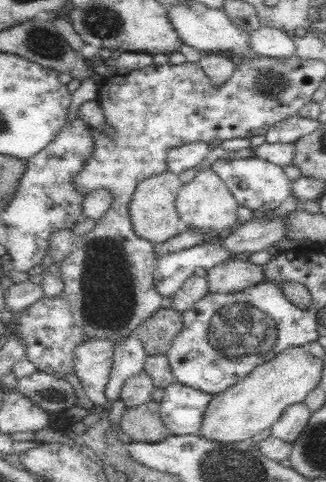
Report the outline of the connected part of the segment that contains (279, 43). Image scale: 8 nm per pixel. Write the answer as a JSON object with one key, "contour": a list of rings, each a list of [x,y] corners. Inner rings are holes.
{"contour":[[[262,25],[258,30],[248,32],[248,41],[252,51],[260,57],[292,58],[296,52],[293,37],[271,26]]]}

